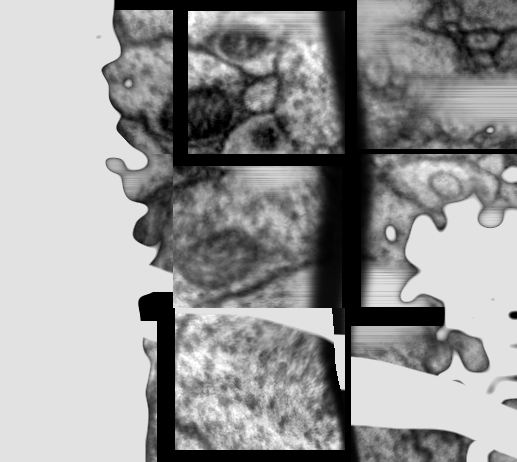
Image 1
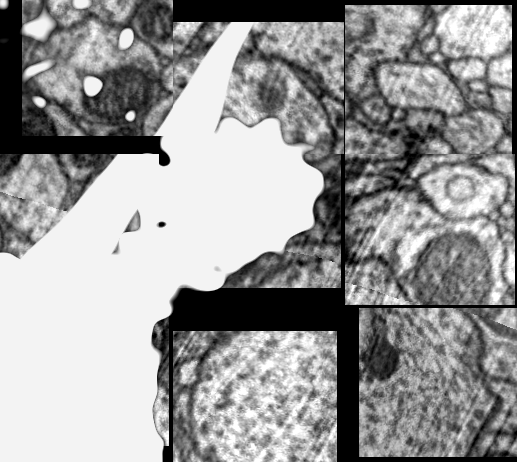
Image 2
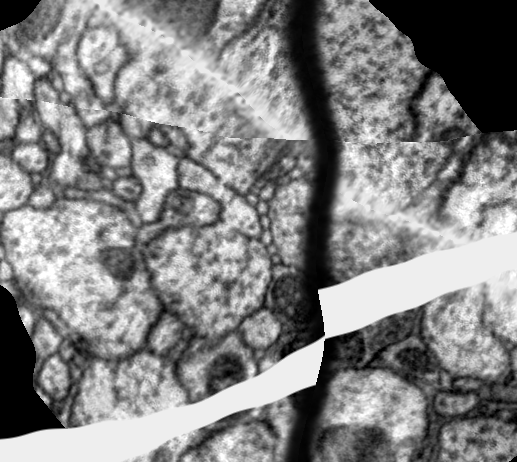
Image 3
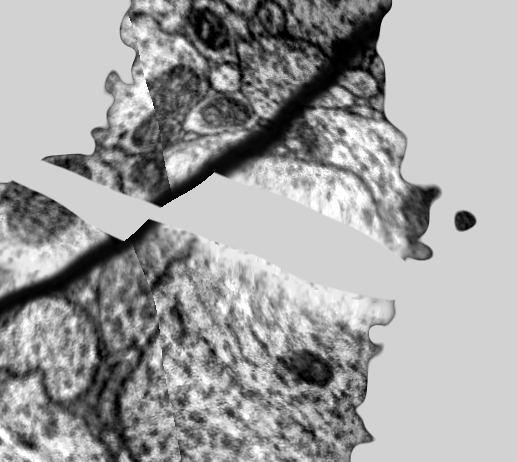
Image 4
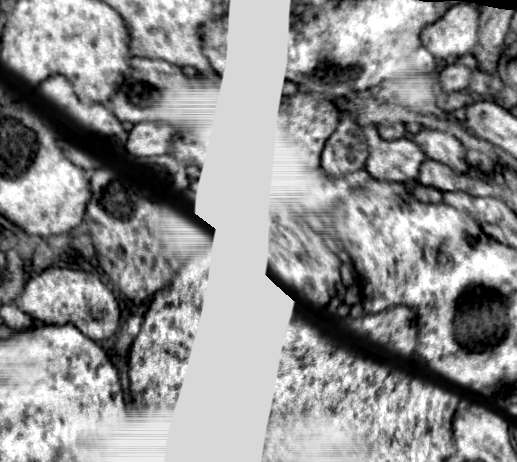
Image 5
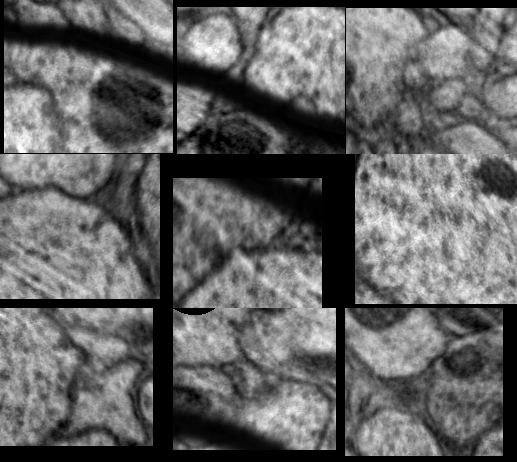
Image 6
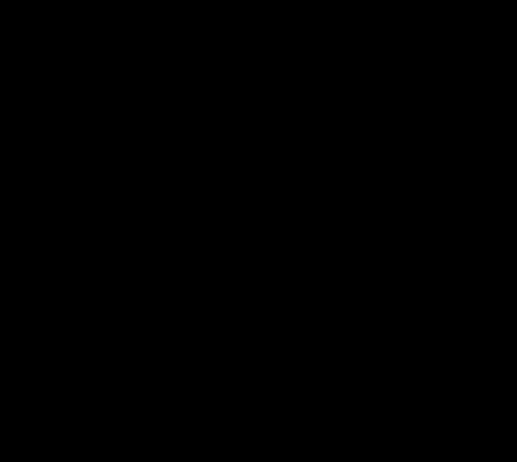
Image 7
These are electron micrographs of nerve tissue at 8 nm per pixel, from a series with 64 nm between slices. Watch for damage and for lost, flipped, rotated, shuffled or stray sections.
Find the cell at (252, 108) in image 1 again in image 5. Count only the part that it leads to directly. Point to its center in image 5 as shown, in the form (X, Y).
(149, 138)

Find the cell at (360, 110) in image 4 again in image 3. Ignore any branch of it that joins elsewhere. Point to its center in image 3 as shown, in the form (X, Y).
(176, 137)

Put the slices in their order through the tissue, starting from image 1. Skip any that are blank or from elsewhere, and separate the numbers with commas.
1, 2, 4, 3, 6, 5

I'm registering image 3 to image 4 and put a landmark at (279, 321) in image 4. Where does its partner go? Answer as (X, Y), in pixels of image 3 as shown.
(297, 117)

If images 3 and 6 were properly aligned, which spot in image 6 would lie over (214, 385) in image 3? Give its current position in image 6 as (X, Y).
(180, 391)

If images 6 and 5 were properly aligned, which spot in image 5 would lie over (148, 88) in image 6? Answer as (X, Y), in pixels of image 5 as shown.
(501, 296)

